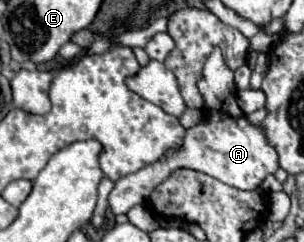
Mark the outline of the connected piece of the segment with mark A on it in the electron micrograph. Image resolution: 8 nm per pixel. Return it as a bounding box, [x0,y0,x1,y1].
[109,48,279,214]

